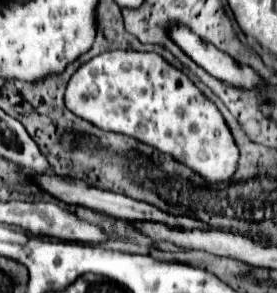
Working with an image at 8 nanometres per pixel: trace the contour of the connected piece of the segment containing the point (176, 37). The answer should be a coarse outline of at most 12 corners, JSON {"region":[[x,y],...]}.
{"region":[[185,26],[171,38],[215,78],[247,90],[259,86],[249,66],[203,42]]}

